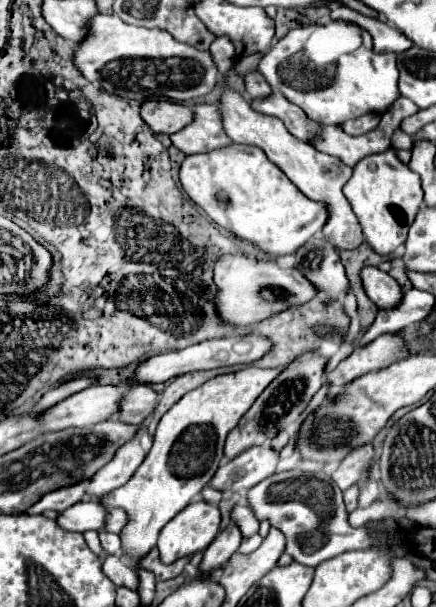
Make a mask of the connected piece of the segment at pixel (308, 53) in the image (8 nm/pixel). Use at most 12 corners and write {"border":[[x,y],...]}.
{"border":[[350,22],[290,30],[258,70],[320,124],[384,114],[396,54]]}

